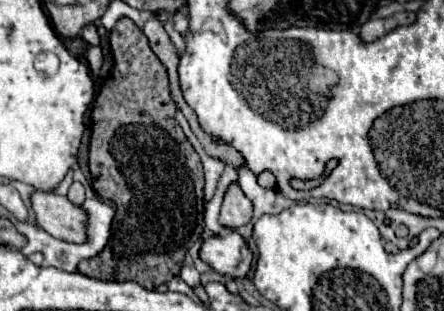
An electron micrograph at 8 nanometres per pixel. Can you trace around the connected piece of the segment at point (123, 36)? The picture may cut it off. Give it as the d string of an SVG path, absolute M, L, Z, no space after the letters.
M121 18L113 26L109 42L113 68L99 88L91 110L93 126L89 144L89 170L95 192L103 200L111 200L115 204L115 218L107 246L97 256L79 262L77 270L97 280L133 280L147 290L155 290L179 274L187 250L205 232L203 166L199 154L183 134L181 126L175 122L177 106L169 94L167 70L149 48L145 34L131 18Z

